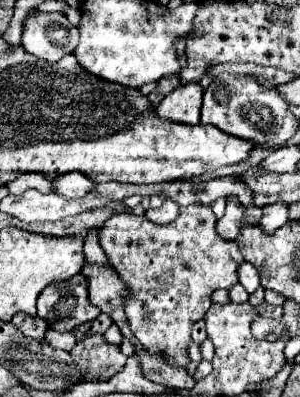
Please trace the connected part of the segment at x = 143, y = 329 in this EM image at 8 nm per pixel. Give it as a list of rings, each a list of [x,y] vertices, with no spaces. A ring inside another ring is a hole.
[[[198,203],[182,207],[180,215],[168,225],[156,225],[144,215],[112,215],[100,229],[99,243],[120,279],[130,289],[124,311],[136,339],[150,355],[162,355],[172,367],[188,369],[192,325],[210,309],[210,297],[216,289],[230,291],[238,283],[238,267],[244,261],[238,245],[234,241],[224,241],[216,233],[216,215],[210,207]]]

